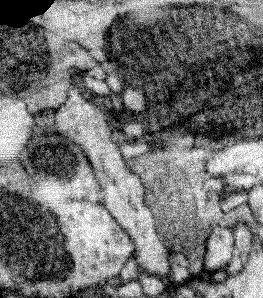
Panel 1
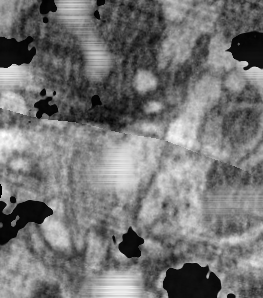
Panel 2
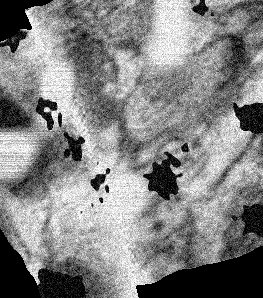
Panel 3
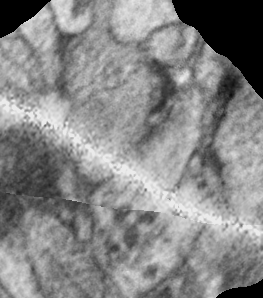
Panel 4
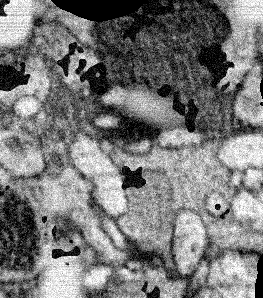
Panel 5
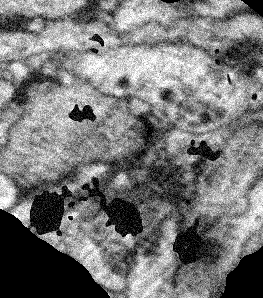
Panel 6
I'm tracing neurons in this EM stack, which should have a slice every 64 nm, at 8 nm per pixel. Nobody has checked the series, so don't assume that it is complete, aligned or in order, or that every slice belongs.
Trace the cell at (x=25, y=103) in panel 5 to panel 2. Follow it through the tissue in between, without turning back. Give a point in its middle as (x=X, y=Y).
(x=235, y=83)

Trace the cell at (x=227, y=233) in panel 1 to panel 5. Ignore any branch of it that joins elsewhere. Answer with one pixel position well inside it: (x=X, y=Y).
(x=191, y=241)

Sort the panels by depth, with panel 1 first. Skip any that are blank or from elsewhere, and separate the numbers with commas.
1, 2, 5, 3, 4, 6

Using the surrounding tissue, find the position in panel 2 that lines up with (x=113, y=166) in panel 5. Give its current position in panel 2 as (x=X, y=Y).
(x=124, y=142)

